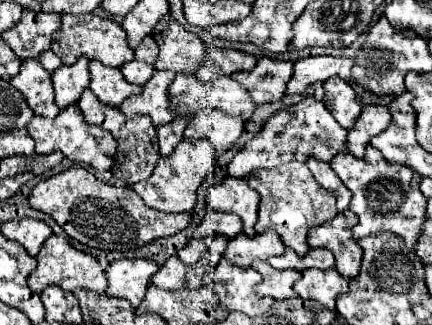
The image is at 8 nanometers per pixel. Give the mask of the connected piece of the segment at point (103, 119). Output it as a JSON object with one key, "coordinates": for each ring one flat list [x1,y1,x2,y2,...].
{"coordinates":[[85,89,83,91,83,95,81,95,81,99,79,99,77,105,79,105,81,113,83,113,85,123,97,125,97,127,109,131,117,139,117,155,115,155,117,159,115,159,115,165,111,169,113,177,115,179,121,179,129,187,133,187,135,183,147,179,151,175,157,159,159,159,159,151,157,151,159,149,159,145,157,145,157,131,155,131,151,119,147,115,139,115,135,119,127,119,125,115,121,115,119,109,107,107,103,103,99,103,99,99,95,99,95,95,93,95,91,89]]}

